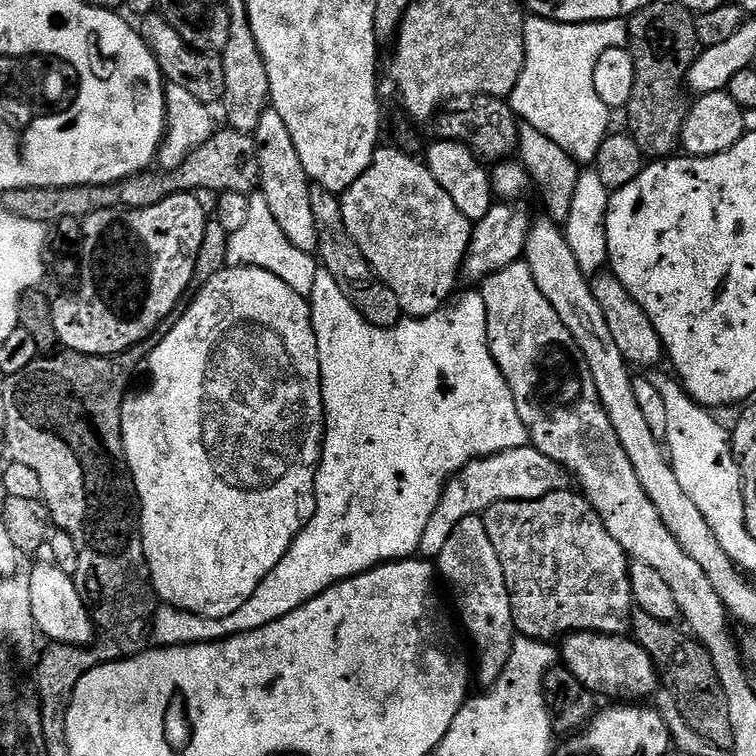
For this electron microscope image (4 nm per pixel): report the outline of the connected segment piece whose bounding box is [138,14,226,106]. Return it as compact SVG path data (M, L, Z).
M159 14L143 17L139 21L138 31L146 42L150 54L154 54L167 83L182 86L187 92L194 94L198 102L209 106L219 105L223 101L226 90L226 70L223 59L219 55L193 50L189 44L182 42L182 34L178 34L178 30L174 30L174 26L170 26L170 22L166 22L166 18Z

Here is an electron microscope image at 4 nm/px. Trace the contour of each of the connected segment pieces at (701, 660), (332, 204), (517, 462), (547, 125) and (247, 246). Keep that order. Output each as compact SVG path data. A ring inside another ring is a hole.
M636 610L632 613L631 639L650 654L662 676L668 679L667 687L677 699L676 708L682 718L714 747L735 749L734 729L730 726L730 706L726 706L726 694L722 690L722 682L718 682L718 670L714 670L714 662L708 651L700 645L687 631L676 629L675 623L658 618L650 618L650 614Z
M313 186L310 190L310 207L314 210L314 222L320 243L319 259L325 270L334 274L334 282L342 286L342 294L346 294L352 305L374 326L393 328L395 324L400 323L402 313L398 306L398 298L394 298L394 290L390 290L390 286L386 286L376 277L374 270L366 262L362 250L358 250L354 238L350 238L350 234L344 228L340 196L325 188Z
M525 446L499 452L493 456L483 456L472 460L455 476L446 481L440 501L430 514L426 528L422 530L419 555L424 558L435 558L442 554L446 538L462 518L483 514L494 502L503 500L533 500L542 498L551 492L567 492L570 488L570 477L566 469L554 458L546 458L538 449Z
M529 15L524 21L524 65L510 97L512 111L523 123L556 142L581 165L595 161L605 136L609 135L610 109L594 90L594 66L611 48L628 43L624 20L595 20L589 24L559 24Z
M252 194L248 196L246 222L242 222L242 226L238 226L238 230L229 235L227 267L270 270L270 274L274 274L274 278L282 278L282 282L286 282L294 294L308 298L314 288L318 260L313 253L298 250L298 246L294 246L294 242L282 234L282 226L278 226L274 214L270 214L266 198L262 194Z

